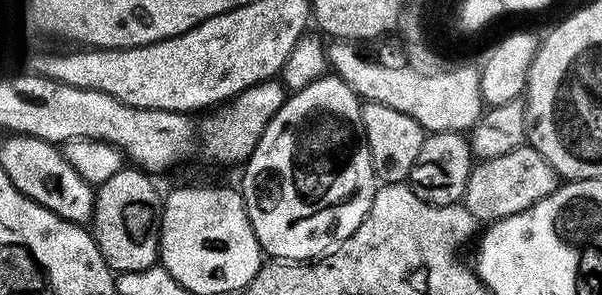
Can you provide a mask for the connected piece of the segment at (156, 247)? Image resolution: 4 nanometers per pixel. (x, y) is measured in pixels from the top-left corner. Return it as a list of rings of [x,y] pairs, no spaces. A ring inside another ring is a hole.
[[[124,168],[112,176],[112,180],[104,180],[104,184],[94,192],[94,216],[92,233],[100,248],[100,256],[110,265],[110,269],[123,274],[124,272],[144,272],[144,268],[159,265],[162,252],[162,203],[163,191],[154,187],[149,173],[141,168]]]

